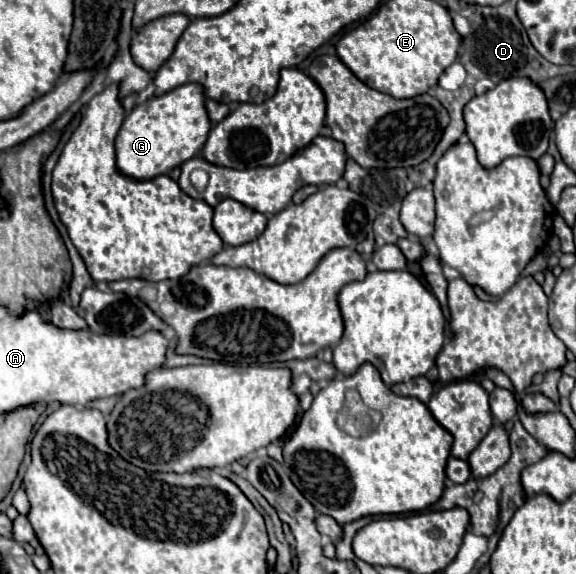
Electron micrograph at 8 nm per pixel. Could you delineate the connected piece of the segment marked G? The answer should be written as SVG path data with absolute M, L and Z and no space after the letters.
M197 83L181 85L165 95L153 97L149 103L137 105L125 117L115 139L117 167L123 175L133 179L153 179L195 157L207 141L209 129L211 121L205 113L205 89Z

